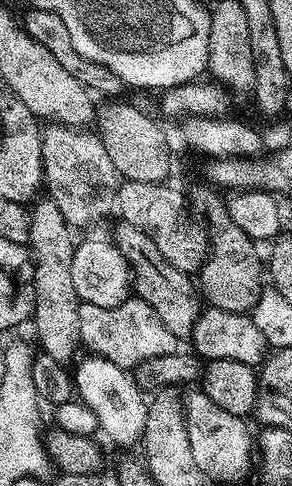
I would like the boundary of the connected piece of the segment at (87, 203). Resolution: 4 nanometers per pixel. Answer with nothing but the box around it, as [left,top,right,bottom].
[41,122,119,229]

